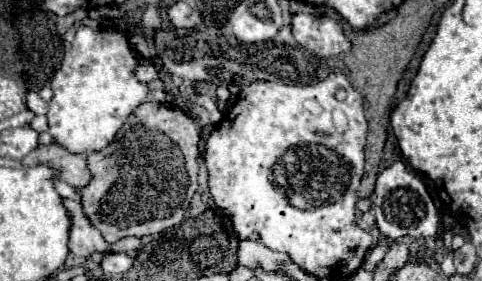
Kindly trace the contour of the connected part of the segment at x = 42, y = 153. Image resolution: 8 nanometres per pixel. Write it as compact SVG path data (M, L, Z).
M38 145L32 153L28 153L22 163L26 167L48 165L56 171L56 177L66 181L72 187L84 187L90 183L90 171L86 167L86 159L82 155L68 153L64 147L52 145Z

